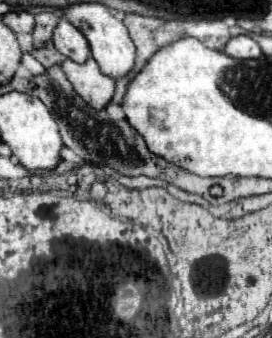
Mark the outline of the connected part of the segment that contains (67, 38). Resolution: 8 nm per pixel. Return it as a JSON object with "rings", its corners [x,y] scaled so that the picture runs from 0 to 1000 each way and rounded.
{"rings":[[[221,50],[213,80],[199,86],[199,109],[191,109],[199,139],[235,157],[250,175],[279,180],[279,186],[316,186],[316,175],[331,169],[331,133],[324,115],[294,98],[294,86],[279,86],[250,56]]]}

